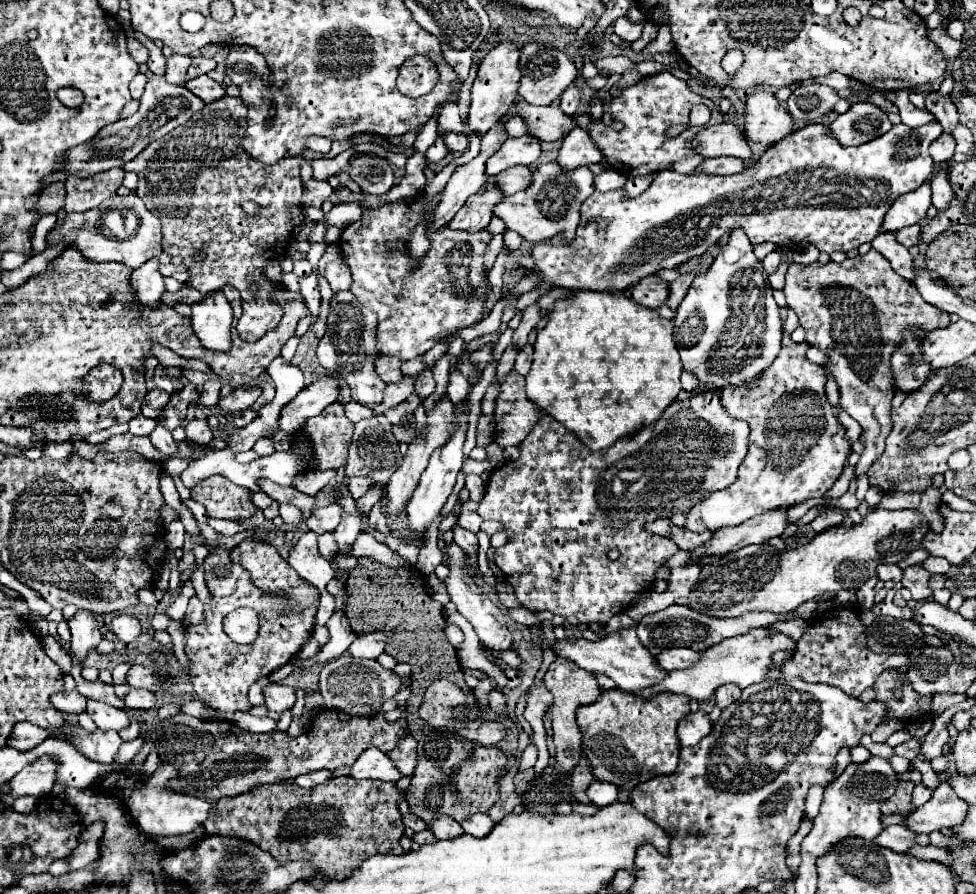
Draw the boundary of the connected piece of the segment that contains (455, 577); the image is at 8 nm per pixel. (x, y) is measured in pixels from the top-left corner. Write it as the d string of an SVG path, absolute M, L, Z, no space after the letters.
M452 541L452 543L446 543L448 551L446 551L446 565L450 569L448 577L446 577L446 589L448 589L448 595L450 599L456 603L458 607L458 613L462 613L474 627L474 631L478 633L482 645L486 647L492 647L492 649L510 649L512 645L512 635L508 631L508 625L506 625L506 617L502 613L502 609L498 605L494 605L490 601L488 595L482 593L482 589L474 583L474 577L468 573L466 569L466 559L464 559L464 551Z

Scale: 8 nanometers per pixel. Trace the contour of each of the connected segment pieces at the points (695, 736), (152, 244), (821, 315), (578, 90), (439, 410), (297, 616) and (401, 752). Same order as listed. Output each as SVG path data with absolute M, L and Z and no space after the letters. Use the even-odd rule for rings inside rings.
M696 711L696 713L688 713L684 717L684 721L680 721L678 725L678 739L682 747L690 747L700 743L700 739L704 739L708 733L712 731L712 721L708 717L708 713L704 711Z
M138 195L112 197L98 209L88 209L84 213L68 213L60 227L54 227L46 235L48 245L64 243L66 247L76 247L84 259L92 263L124 263L130 271L144 265L144 261L158 257L160 247L160 221L144 207Z
M870 249L864 255L848 257L842 263L812 263L802 267L792 267L786 273L786 285L784 293L788 299L788 307L798 315L800 327L806 331L806 343L812 347L822 349L828 355L828 365L824 365L826 375L834 377L836 385L840 387L840 405L842 409L854 417L862 427L862 443L864 453L860 455L860 461L856 465L856 475L866 473L868 465L872 465L874 459L880 457L884 451L884 441L892 429L890 409L892 409L892 397L894 397L894 373L890 369L890 357L898 349L898 345L904 341L904 331L908 327L920 329L920 333L930 333L934 329L942 329L950 325L950 315L928 305L920 293L916 293L914 285L908 285L890 265Z
M568 87L564 93L562 93L562 99L560 99L560 109L566 113L566 115L576 115L578 113L578 107L582 103L582 87Z
M440 395L436 399L436 405L426 411L426 425L422 427L422 431L418 431L414 435L414 439L408 445L408 451L404 455L402 465L398 467L398 471L390 477L388 489L386 489L386 497L388 497L388 505L386 511L390 513L390 519L396 519L398 513L404 509L404 505L408 503L408 497L412 497L412 489L416 489L416 481L420 479L420 473L426 469L428 459L432 455L434 449L438 449L440 445L444 445L444 441L448 441L448 433L452 433L452 401L448 399L448 395Z
M224 547L216 549L216 555L214 555L214 561L212 561L212 555L208 555L204 559L204 573L206 573L206 587L212 595L212 603L204 607L204 623L200 625L186 625L184 627L184 639L186 639L186 645L184 645L184 651L188 655L188 659L192 661L190 665L190 681L194 685L194 691L196 695L216 711L216 717L220 721L230 721L232 715L236 711L248 711L252 705L248 701L248 689L252 683L256 683L260 677L268 677L272 671L280 669L282 665L290 663L296 653L302 649L302 645L312 637L312 631L314 631L314 617L316 617L316 611L318 611L318 605L312 605L312 607L304 607L304 609L296 609L292 605L288 605L286 599L262 599L260 591L252 585L252 579L250 579L250 573L244 571L242 565L238 563L230 563L230 575L228 577L214 577L214 565L216 563L226 563L226 557L230 555L230 551L226 551ZM238 607L252 607L258 611L258 617L260 617L260 635L256 637L254 643L250 645L240 645L240 643L234 643L222 629L222 619L238 609Z
M408 733L400 739L400 743L388 753L388 757L394 761L394 765L398 767L398 771L402 775L410 775L414 773L416 767L416 741L414 737Z

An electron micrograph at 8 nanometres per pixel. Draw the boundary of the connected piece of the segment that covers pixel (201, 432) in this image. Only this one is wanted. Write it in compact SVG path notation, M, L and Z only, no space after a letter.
M192 419L186 425L186 433L188 433L188 439L202 439L202 445L212 441L212 431L208 429L206 421L202 421L202 419Z

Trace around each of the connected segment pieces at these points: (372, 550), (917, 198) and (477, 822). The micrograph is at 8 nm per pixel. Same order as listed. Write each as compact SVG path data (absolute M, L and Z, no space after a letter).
M368 533L358 535L358 539L352 545L352 555L354 557L374 557L376 561L380 561L388 567L410 567L410 563L404 557L400 557L398 553L388 549L388 546L378 543Z
M926 183L924 187L916 189L914 193L898 197L888 213L884 215L884 221L880 225L882 233L892 233L898 229L904 229L908 225L916 225L926 217L926 211L930 207L930 185Z
M474 813L472 817L464 819L460 825L462 825L464 833L474 835L474 837L484 837L484 835L488 835L488 833L492 831L492 827L494 827L492 819L490 819L486 813Z

